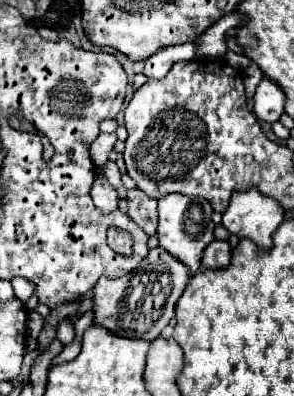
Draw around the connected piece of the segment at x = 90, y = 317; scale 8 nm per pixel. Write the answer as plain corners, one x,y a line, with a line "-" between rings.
92,310
86,312
86,314
82,314
82,316
76,320
76,324
74,324
74,328
76,328
76,340
78,340
78,342
82,340
86,328
88,328
90,324
94,324
94,312
92,312

